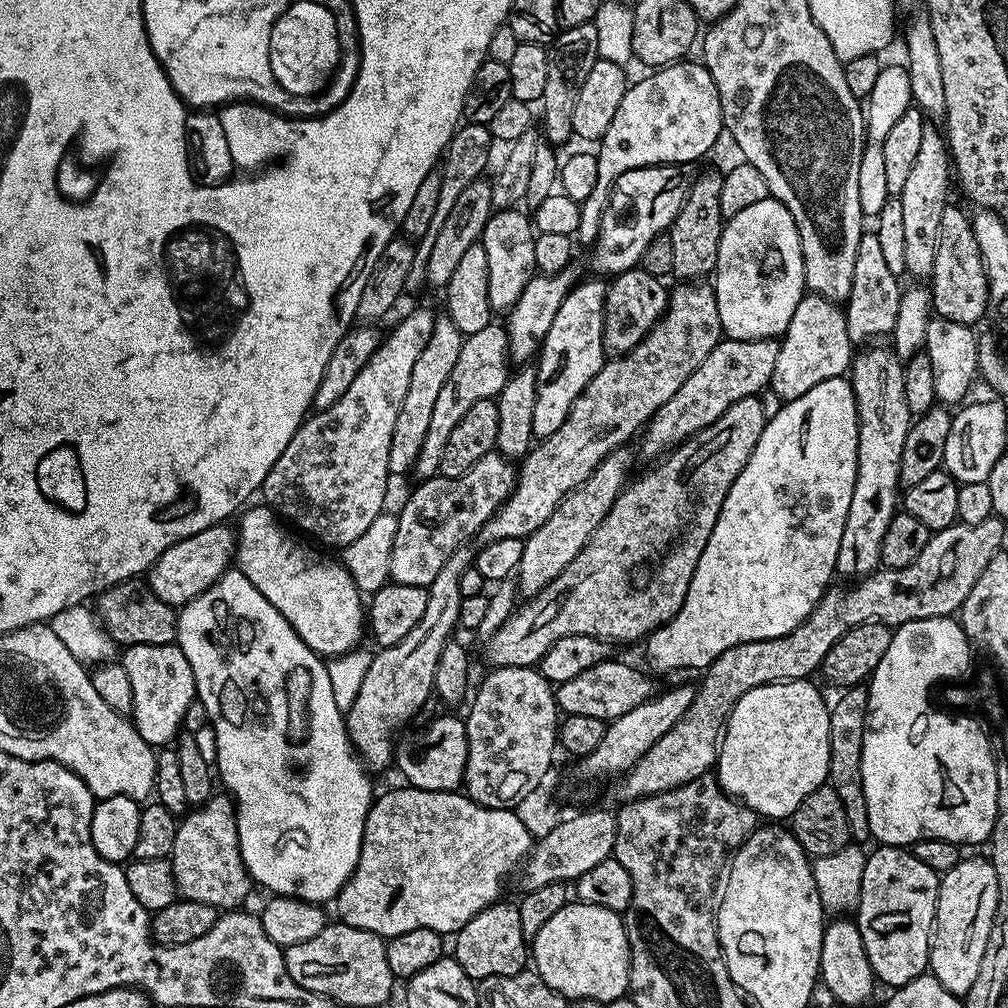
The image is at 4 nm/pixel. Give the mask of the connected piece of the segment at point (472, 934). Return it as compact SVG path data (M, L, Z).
M497 902L484 908L455 933L454 958L466 974L479 982L491 976L513 976L525 971L530 960L530 944L522 934L522 918L515 903Z

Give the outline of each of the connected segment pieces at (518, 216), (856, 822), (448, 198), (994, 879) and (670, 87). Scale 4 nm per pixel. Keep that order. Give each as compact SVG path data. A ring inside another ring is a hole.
M519 207L502 208L493 211L492 217L486 222L482 243L486 250L489 267L490 306L497 313L507 313L509 308L522 298L522 290L537 275L534 262L534 242L537 233L527 211L519 212Z
M853 686L831 705L830 718L830 766L827 783L842 798L842 806L846 810L846 822L850 826L852 836L857 841L869 839L868 815L866 814L866 798L862 786L862 738L868 717L868 689L864 686Z
M461 123L456 129L456 133L450 138L448 147L442 153L442 167L439 169L442 174L442 194L438 198L438 207L434 210L434 218L430 221L430 230L415 241L416 253L414 254L414 266L408 275L408 288L414 290L419 284L425 283L424 271L426 270L426 260L430 258L430 246L434 246L434 237L438 234L446 214L450 214L458 194L470 186L470 182L481 179L485 175L484 167L488 164L488 159L492 156L494 141L487 124ZM444 164L444 165L443 165Z
M961 858L954 870L940 876L940 893L936 899L936 923L932 925L932 942L928 949L928 963L931 975L946 986L958 997L968 995L970 986L974 986L974 978L978 978L978 970L982 966L982 958L986 954L986 942L990 938L992 919L996 917L998 906L998 874L994 874L991 859L968 860Z
M677 62L657 67L649 76L633 83L622 98L622 106L618 106L618 114L614 114L614 122L610 122L610 130L606 130L603 140L599 141L596 161L598 162L598 182L594 182L594 190L590 198L580 204L580 221L575 239L591 245L598 234L600 215L608 201L608 193L612 191L612 183L622 174L635 168L653 168L655 164L692 164L699 156L704 156L716 144L720 132L725 131L724 115L718 98L718 86L714 86L714 78L710 78L710 70L703 63L688 64Z

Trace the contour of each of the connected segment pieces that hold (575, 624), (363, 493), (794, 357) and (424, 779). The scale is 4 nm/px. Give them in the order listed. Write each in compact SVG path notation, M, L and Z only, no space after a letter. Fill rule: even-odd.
M754 395L734 402L734 406L727 408L710 426L706 426L701 432L696 432L693 436L689 436L683 442L675 445L659 461L661 464L657 468L650 469L645 476L638 477L636 481L633 479L621 491L620 497L614 502L614 506L608 511L606 518L598 526L598 530L594 530L594 534L588 539L586 546L576 555L574 562L570 562L570 566L566 566L566 570L562 570L562 574L558 574L558 578L554 578L554 582L547 584L538 595L531 597L527 602L521 603L516 611L513 612L512 617L486 641L483 647L484 660L488 663L487 667L489 669L530 668L539 665L540 659L546 654L546 650L550 650L550 646L554 646L554 642L558 642L558 638L582 634L583 636L598 636L609 642L636 640L639 636L640 639L647 637L648 633L659 628L661 624L666 624L675 618L682 606L682 602L686 598L686 590L690 586L690 578L694 578L694 570L698 566L698 558L702 558L702 550L714 530L714 522L718 522L718 514L720 513L722 502L726 502L726 494L730 490L730 486L734 486L734 478L738 478L738 474L742 474L742 466L746 466L750 454L754 454L754 446L758 446L758 438L762 438L762 430L766 423L766 411L764 412L764 404L760 399L759 395Z
M416 308L409 316L402 317L400 325L389 336L387 333L383 337L380 349L373 354L370 362L366 362L366 366L362 366L362 370L358 370L358 378L354 378L354 382L350 382L350 390L346 390L346 394L342 394L342 398L338 398L338 402L334 402L334 406L321 408L305 419L304 423L300 425L300 429L294 434L294 438L290 438L290 446L286 446L286 450L282 450L282 458L278 458L278 462L274 462L270 474L264 479L262 496L269 500L265 501L285 521L293 520L302 531L309 532L313 536L313 538L311 537L313 541L321 540L322 543L329 544L332 548L343 550L348 547L350 542L354 542L354 538L362 538L362 534L366 534L366 530L370 530L370 522L374 522L374 518L378 518L385 511L384 499L388 496L388 480L390 481L388 471L390 438L394 438L394 422L398 422L398 410L402 410L402 398L406 398L406 390L410 386L410 370L414 370L414 362L418 362L422 350L426 350L426 342L430 342L430 334L434 334L436 317L437 313L431 312L428 308Z
M806 294L790 318L790 326L780 340L778 362L774 362L774 374L770 392L787 402L802 398L806 390L814 390L818 382L826 382L835 376L844 376L851 369L854 345L848 333L848 318L845 309L835 300L827 300L815 294Z
M440 716L437 720L432 720L428 725L425 726L424 732L412 732L408 737L401 739L397 743L396 751L394 753L394 764L395 767L400 767L400 772L405 776L407 783L414 788L421 788L422 790L430 790L431 792L455 792L461 787L464 783L464 771L466 770L467 764L467 726L465 721L459 716Z

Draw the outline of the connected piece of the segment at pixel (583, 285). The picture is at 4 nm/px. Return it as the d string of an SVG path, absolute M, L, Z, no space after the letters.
M584 280L566 294L554 322L539 345L536 370L536 397L534 398L533 437L546 438L566 422L570 406L606 363L604 355L604 294L605 281Z

